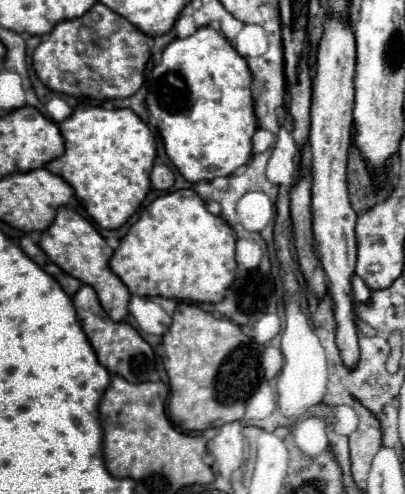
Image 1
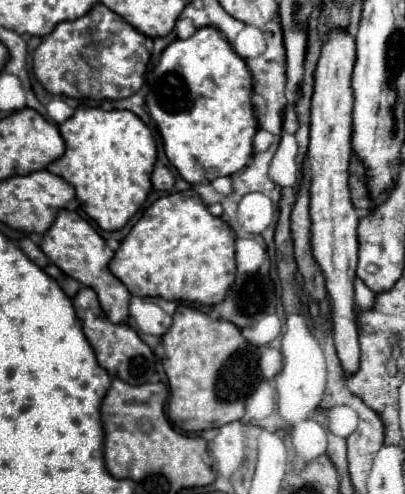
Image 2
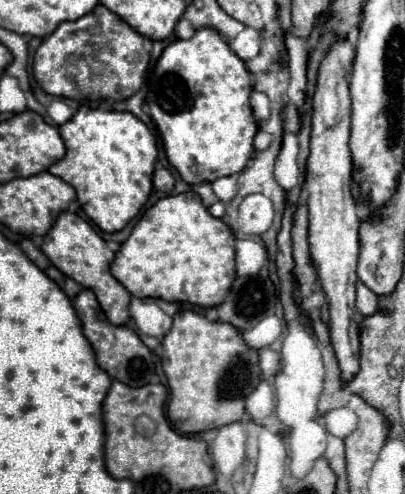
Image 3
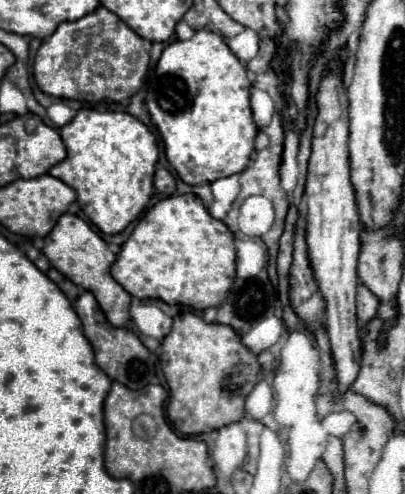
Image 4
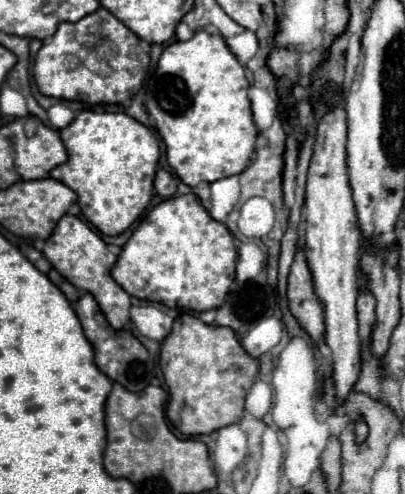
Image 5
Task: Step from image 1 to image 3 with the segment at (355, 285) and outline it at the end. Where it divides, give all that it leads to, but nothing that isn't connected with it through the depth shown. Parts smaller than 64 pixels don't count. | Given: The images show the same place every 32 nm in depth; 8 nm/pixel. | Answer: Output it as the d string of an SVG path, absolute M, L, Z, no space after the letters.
M362 282L356 284L356 308L360 318L372 316L378 310L378 296L372 290L368 290Z

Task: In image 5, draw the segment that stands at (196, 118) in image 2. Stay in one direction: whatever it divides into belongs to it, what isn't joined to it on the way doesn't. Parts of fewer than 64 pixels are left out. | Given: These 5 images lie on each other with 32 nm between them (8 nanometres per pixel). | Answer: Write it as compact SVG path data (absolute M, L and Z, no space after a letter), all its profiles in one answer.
M198 30L190 40L172 42L164 48L158 60L158 68L150 80L150 96L144 98L144 104L154 116L156 128L166 144L168 164L184 184L192 188L204 182L212 184L220 178L240 174L250 162L258 134L252 120L248 86L250 84L246 80L244 66L236 60L236 56L232 56L220 34Z

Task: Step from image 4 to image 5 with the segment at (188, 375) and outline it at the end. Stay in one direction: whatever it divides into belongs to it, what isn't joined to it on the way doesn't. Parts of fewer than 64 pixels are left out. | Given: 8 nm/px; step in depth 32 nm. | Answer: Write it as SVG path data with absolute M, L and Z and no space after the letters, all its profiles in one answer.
M180 314L174 320L172 332L162 342L160 368L164 372L164 381L169 393L166 416L172 426L186 436L212 434L218 428L236 424L244 414L246 390L254 384L258 376L258 360L244 352L244 348L236 340L236 334L230 328L208 326L192 314Z

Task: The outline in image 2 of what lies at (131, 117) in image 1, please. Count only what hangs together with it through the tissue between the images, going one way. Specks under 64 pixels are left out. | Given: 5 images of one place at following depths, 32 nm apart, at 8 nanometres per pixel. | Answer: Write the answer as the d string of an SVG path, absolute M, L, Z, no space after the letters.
M80 106L72 118L58 126L66 144L66 154L48 166L48 172L64 178L74 186L76 198L84 212L106 232L114 232L126 226L126 222L142 208L152 188L150 176L156 162L156 142L148 126L130 110L100 110Z

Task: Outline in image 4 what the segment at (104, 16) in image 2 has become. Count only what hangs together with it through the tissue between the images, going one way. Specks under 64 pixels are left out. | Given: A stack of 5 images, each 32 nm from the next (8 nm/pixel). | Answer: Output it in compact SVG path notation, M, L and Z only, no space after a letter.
M100 6L92 14L86 14L76 22L62 22L56 28L56 32L42 42L40 50L36 52L32 68L34 80L44 94L80 102L102 102L102 100L128 102L140 90L146 70L148 70L148 52L142 48L142 38L104 6Z

